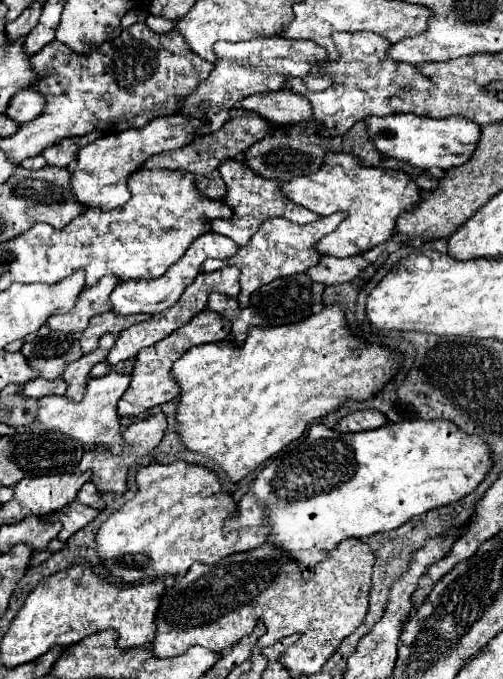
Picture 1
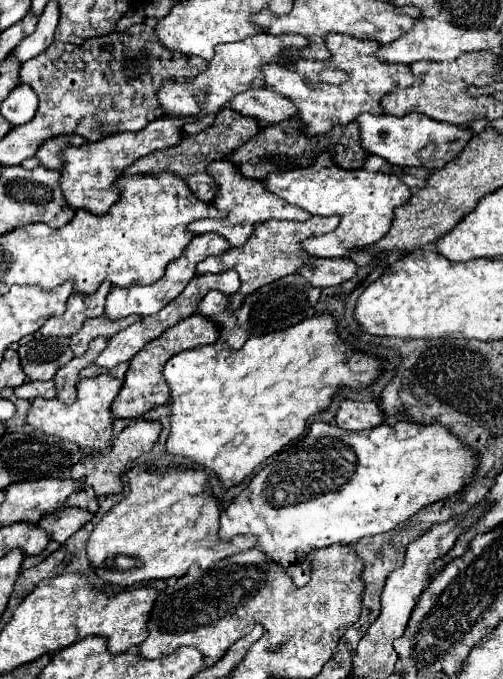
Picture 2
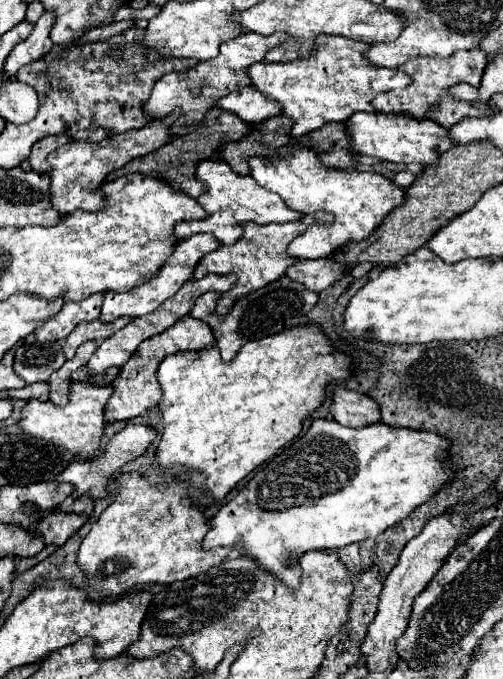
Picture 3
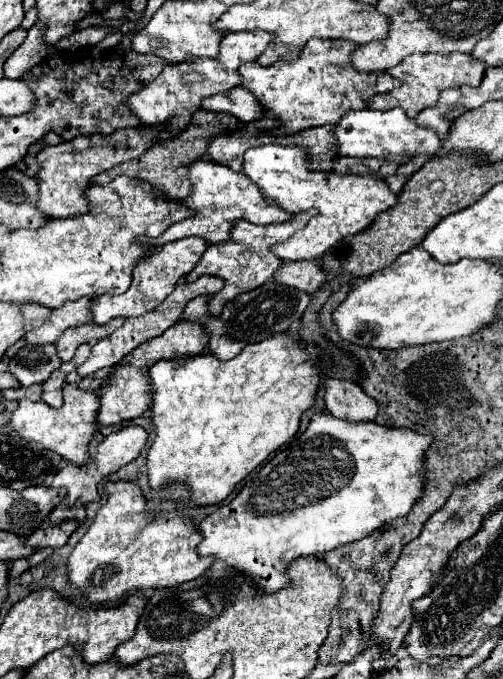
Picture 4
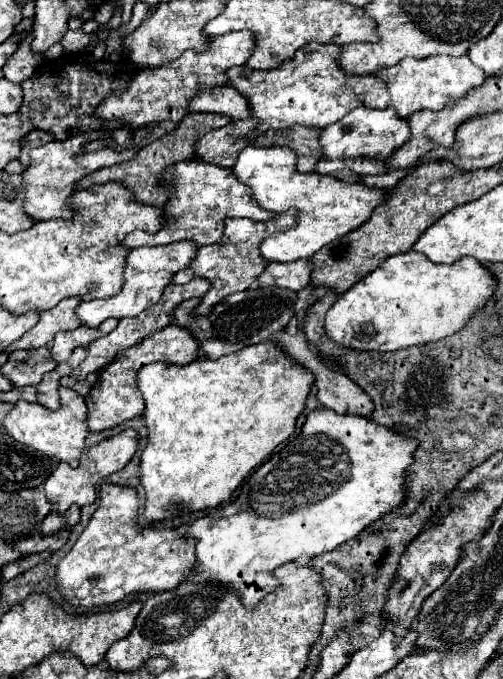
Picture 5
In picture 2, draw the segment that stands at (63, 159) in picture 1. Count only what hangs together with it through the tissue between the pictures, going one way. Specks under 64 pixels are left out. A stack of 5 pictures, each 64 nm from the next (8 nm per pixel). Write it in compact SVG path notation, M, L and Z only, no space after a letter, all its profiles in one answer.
M58 136L58 138L44 142L40 146L40 150L36 152L36 158L42 162L44 168L58 170L64 164L64 160L60 160L62 150L68 148L68 146L80 146L80 144L82 144L80 136Z

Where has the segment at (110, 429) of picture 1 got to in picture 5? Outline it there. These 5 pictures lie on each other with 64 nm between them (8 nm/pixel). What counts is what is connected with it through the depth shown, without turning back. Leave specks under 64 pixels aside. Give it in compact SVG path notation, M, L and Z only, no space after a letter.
M62 386L60 402L62 402L62 406L58 410L48 410L40 404L30 404L26 400L20 400L20 402L16 402L16 408L4 418L4 428L14 440L18 440L46 456L52 456L62 462L68 462L70 466L76 466L84 452L84 440L90 434L88 424L86 424L86 414L88 414L86 396L80 396L72 388Z

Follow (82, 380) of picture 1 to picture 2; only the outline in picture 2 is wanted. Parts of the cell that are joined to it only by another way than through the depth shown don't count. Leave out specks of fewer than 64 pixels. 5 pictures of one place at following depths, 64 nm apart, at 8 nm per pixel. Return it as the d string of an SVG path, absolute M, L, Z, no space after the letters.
M96 338L92 344L90 344L90 350L80 356L80 358L74 358L72 362L68 362L64 368L60 368L60 372L56 374L56 386L60 388L58 392L58 400L66 402L66 404L72 404L76 400L76 384L80 382L80 370L84 370L86 366L90 366L96 356L108 346L108 338Z

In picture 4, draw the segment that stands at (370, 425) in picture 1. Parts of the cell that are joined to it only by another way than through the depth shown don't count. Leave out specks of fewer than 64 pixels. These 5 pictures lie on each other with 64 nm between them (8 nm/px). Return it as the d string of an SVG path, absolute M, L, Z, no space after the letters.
M326 378L324 388L326 408L332 416L346 422L370 422L376 418L376 400L372 400L358 384L338 378Z

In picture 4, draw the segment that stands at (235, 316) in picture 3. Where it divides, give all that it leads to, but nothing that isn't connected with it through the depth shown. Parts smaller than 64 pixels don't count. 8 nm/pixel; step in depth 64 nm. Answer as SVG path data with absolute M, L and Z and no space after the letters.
M266 282L260 288L256 288L252 292L246 292L246 294L240 294L236 300L228 302L226 308L224 308L224 312L220 316L208 314L210 294L194 298L186 306L182 318L188 318L192 322L200 322L206 328L208 336L210 336L210 352L214 356L218 356L220 360L230 360L246 344L260 342L260 340L264 340L268 336L288 332L288 328L294 322L300 322L304 310L310 304L310 300L312 300L312 296L306 294L306 292L302 292L302 290L298 290L298 288L288 288L288 286L278 284L278 282Z

